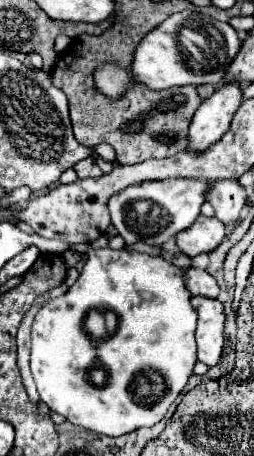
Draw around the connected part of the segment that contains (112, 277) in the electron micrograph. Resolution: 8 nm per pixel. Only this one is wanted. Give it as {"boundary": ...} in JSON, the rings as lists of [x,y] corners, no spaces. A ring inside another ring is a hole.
{"boundary":[[[102,248],[86,250],[86,264],[70,290],[44,304],[34,320],[32,326],[32,376],[38,386],[40,400],[52,410],[62,414],[68,422],[84,426],[88,430],[94,430],[98,434],[106,436],[122,436],[126,432],[132,432],[142,426],[154,426],[162,420],[170,404],[176,400],[176,396],[186,386],[192,368],[196,364],[196,310],[190,306],[190,292],[184,286],[182,270],[174,264],[166,262],[162,256],[148,256],[138,252],[126,252],[126,250],[112,250]],[[88,310],[112,310],[118,318],[118,328],[108,340],[92,340],[88,332],[84,330],[84,318]],[[100,368],[106,372],[106,384],[100,388],[90,380],[90,370]],[[142,372],[158,372],[164,378],[166,390],[154,404],[138,404],[132,400],[132,394],[128,392],[128,386],[134,382],[134,378]]]}

